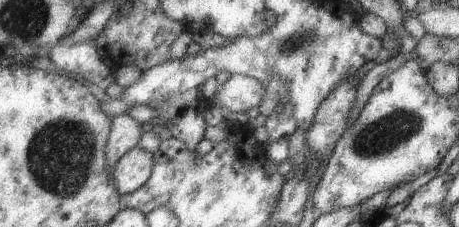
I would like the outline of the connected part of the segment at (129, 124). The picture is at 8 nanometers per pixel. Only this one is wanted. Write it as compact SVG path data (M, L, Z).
M128 112L120 113L110 119L110 130L105 146L106 164L110 172L121 155L135 146L143 134L141 124Z

